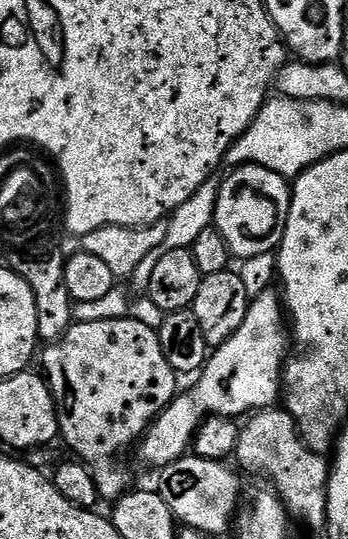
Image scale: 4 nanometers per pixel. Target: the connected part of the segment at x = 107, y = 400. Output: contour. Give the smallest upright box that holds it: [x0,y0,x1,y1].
[42,318,177,502]

